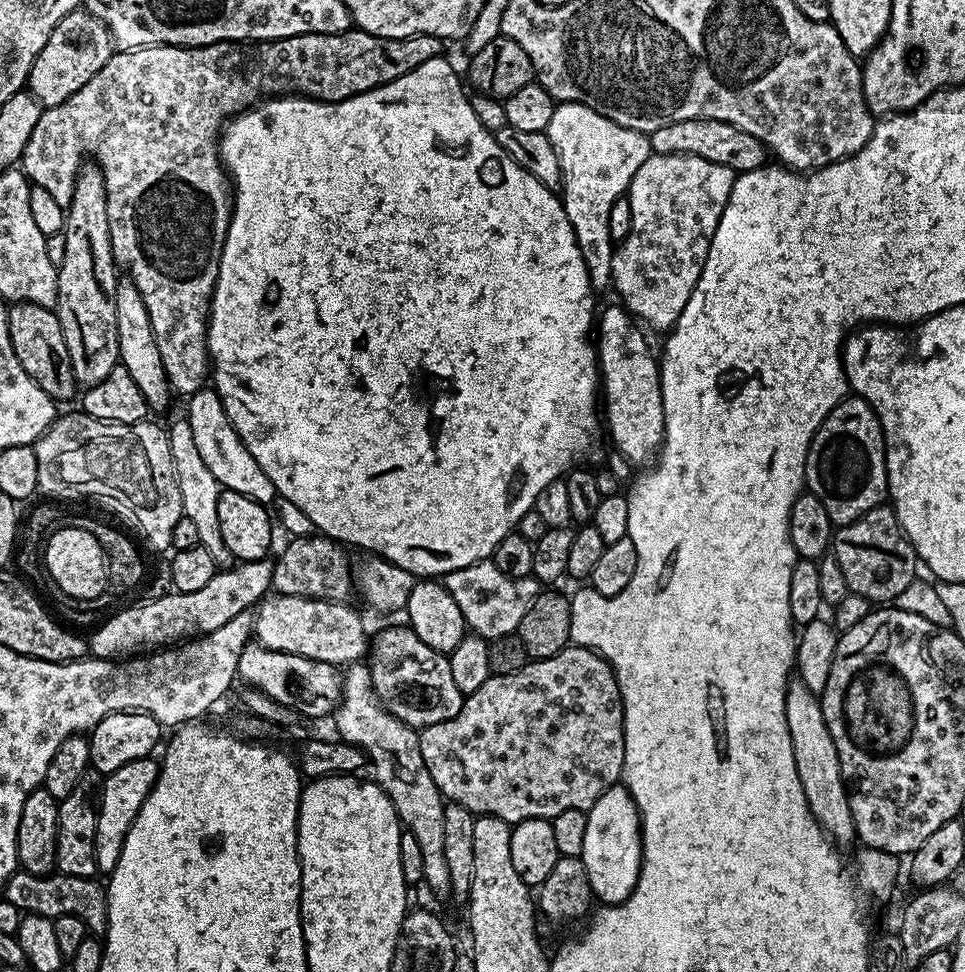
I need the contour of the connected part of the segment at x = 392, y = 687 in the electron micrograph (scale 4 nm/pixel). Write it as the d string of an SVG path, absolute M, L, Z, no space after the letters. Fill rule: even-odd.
M411 630L388 632L377 644L375 641L370 652L371 660L370 683L376 699L384 705L384 709L390 714L394 714L394 718L406 722L410 727L417 730L429 728L454 718L458 714L458 710L462 710L465 693L458 690L454 677L450 675L450 662L447 655L430 650L430 646L426 646L426 642L422 642L422 638L418 638L418 634L414 634Z

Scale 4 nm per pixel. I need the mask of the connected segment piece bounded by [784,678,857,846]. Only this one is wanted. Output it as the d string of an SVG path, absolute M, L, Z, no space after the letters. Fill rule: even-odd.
M798 678L789 679L784 698L784 713L786 714L786 730L790 730L790 746L794 750L794 766L798 766L798 782L802 782L802 794L806 794L806 802L814 818L837 845L843 846L851 840L855 841L857 839L856 827L854 818L850 814L848 788L844 784L838 762L838 746L834 746L834 738L830 738L830 730L822 714L819 695L807 688Z

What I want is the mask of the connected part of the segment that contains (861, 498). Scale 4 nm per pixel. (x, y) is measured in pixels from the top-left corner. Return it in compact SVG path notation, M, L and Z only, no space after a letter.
M849 394L839 400L826 414L822 426L814 434L808 447L804 463L804 483L807 491L822 502L826 514L830 514L833 525L843 526L862 518L870 510L881 507L888 496L888 471L886 470L886 454L884 453L884 431L880 425L876 411L860 396Z

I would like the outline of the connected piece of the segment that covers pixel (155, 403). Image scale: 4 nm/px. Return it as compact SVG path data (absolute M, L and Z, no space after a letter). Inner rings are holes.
M127 278L117 279L116 282L114 318L118 318L119 367L126 369L130 378L134 378L138 390L142 390L142 398L146 398L153 413L166 411L168 403L174 400L174 393L168 384L166 370L162 370L162 354L158 354L158 342L150 326L150 314L146 314L146 302L142 302L138 286L134 286L134 282Z

